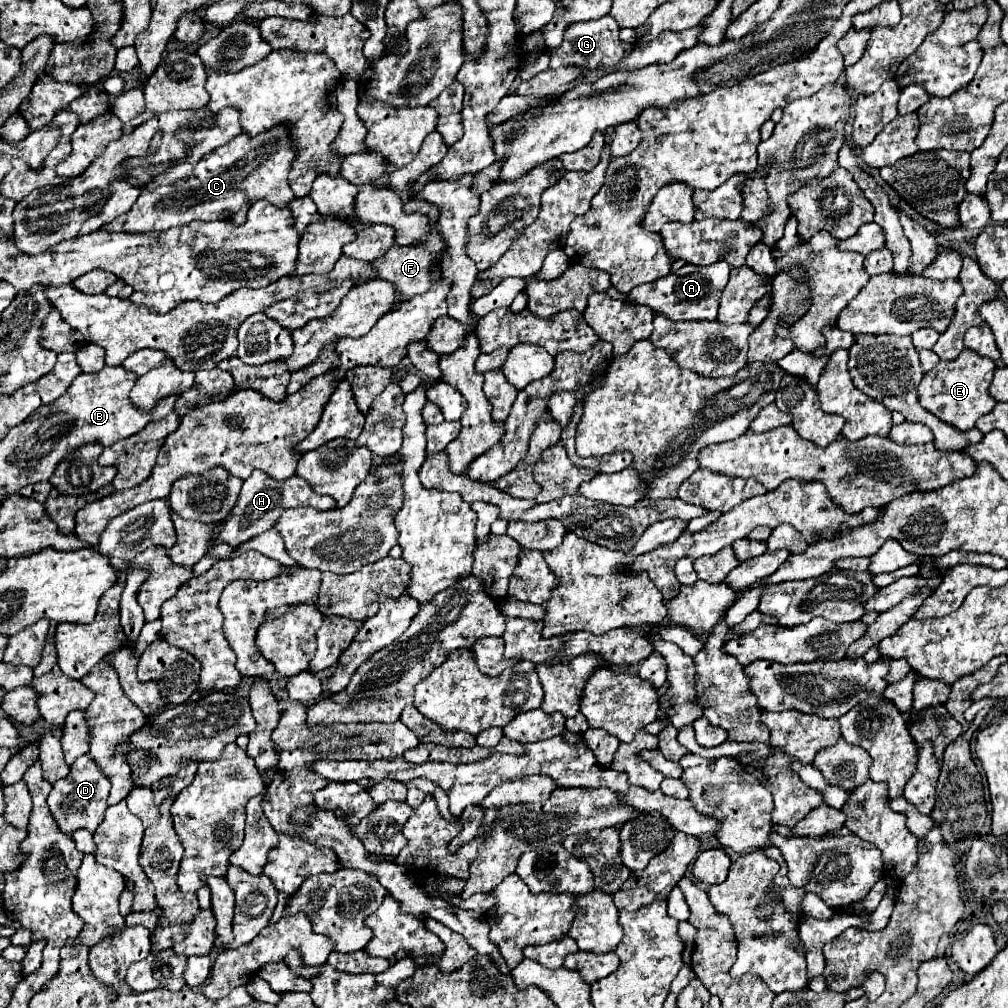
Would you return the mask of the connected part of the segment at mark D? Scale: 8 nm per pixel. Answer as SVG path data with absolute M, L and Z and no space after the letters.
M83 755L71 765L69 777L53 783L53 789L47 797L47 805L63 833L69 835L77 829L87 829L93 833L99 827L99 823L103 821L109 789L111 789L111 785L109 785L109 779L103 775L103 771L87 755Z

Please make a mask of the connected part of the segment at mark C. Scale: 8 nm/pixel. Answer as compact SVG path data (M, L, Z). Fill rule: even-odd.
M285 125L273 127L257 137L245 133L231 139L227 145L213 149L207 157L201 157L193 173L173 185L161 185L153 191L141 191L131 207L131 233L167 231L171 227L187 225L191 221L215 221L227 211L235 213L245 201L271 201L277 207L285 207L293 201L287 173L297 155L289 145L289 129Z

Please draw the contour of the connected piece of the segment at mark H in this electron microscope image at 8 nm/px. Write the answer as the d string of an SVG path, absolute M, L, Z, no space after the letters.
M255 471L245 483L243 489L239 493L239 501L235 503L235 509L221 521L221 529L219 533L215 533L215 537L211 539L209 549L213 549L215 545L231 545L237 547L245 541L249 541L251 537L271 529L275 525L275 521L279 521L283 509L295 509L295 507L313 507L313 509L321 509L321 511L329 511L335 509L335 499L331 497L323 497L319 493L315 493L307 481L303 481L301 477L289 477L283 481L275 481L271 477L267 477L267 473L263 471Z

